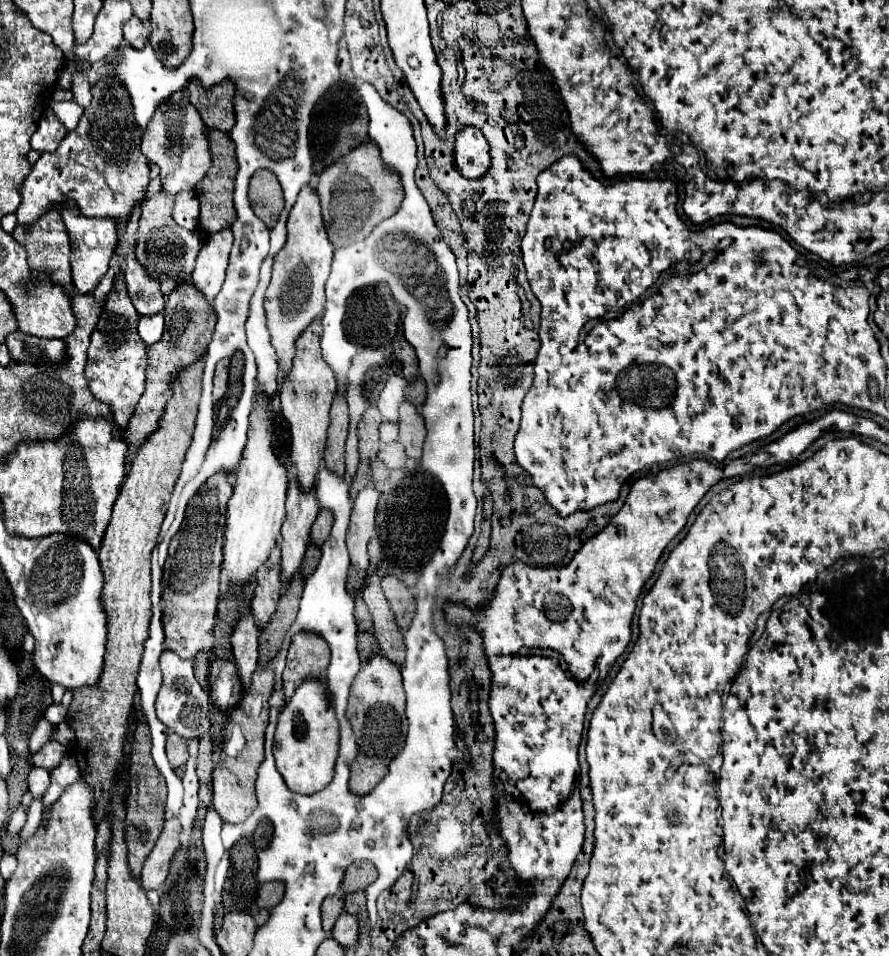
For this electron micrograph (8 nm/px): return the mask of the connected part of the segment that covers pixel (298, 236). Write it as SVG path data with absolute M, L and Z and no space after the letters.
M304 187L298 195L296 205L290 211L288 239L286 239L286 245L274 255L272 281L264 297L268 333L278 357L278 371L280 371L278 383L282 383L292 369L292 359L296 355L296 339L302 335L302 331L306 331L306 327L314 319L320 319L326 311L324 283L330 275L332 251L334 249L328 241L328 235L322 223L318 195L310 187Z

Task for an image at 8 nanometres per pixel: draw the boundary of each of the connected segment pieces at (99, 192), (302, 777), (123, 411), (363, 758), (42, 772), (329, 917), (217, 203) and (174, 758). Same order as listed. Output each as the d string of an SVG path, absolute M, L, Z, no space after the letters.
M100 77L92 85L92 103L84 109L84 115L74 131L70 131L60 147L52 153L42 153L38 163L32 167L30 175L26 177L26 183L22 185L22 203L16 211L18 223L30 223L38 219L42 213L46 213L52 207L60 207L64 199L72 199L78 207L80 213L86 217L112 217L116 221L126 219L134 205L138 205L148 187L148 161L140 151L142 143L142 129L134 119L132 111L132 101L124 85L112 77Z
M312 679L310 683L302 683L302 687L298 687L298 691L294 693L294 699L290 699L290 703L284 705L284 711L278 717L278 727L276 727L276 735L274 735L276 767L278 767L280 775L284 777L290 791L302 793L302 795L312 795L312 793L318 793L320 789L324 789L332 781L336 755L338 755L338 721L334 717L334 709L330 707L326 687L320 681Z
M116 279L114 289L106 299L106 307L100 315L100 321L92 333L90 347L88 347L88 361L86 361L86 379L92 395L108 403L112 409L114 423L118 427L126 427L138 399L146 387L146 343L138 335L138 321L140 315L134 311L130 297L126 295L126 285Z
M358 755L350 767L350 791L354 795L368 795L388 773L382 759L370 755Z
M34 767L28 775L28 789L34 797L42 797L46 787L50 785L50 775L46 769L40 769L40 767Z
M332 895L322 903L322 921L324 921L324 929L330 931L336 923L336 919L342 915L344 911L344 899L342 895Z
M208 131L208 141L210 141L210 153L212 153L214 165L208 171L206 179L202 179L202 183L198 183L196 197L200 199L200 227L208 233L216 233L216 231L228 229L232 225L232 221L236 219L232 193L234 193L234 179L238 173L238 163L236 163L236 155L234 155L234 141L230 139L228 133Z
M170 733L168 735L168 743L166 743L166 753L168 753L168 761L170 765L176 769L180 765L186 763L188 759L188 749L186 749L186 739L176 735L176 733Z

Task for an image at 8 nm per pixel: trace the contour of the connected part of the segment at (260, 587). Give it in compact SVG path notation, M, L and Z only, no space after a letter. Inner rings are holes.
M280 567L270 569L262 581L258 581L254 597L252 597L252 617L258 625L258 629L266 629L266 625L270 623L274 611L276 611L276 603L280 599L282 593L282 585L280 585Z

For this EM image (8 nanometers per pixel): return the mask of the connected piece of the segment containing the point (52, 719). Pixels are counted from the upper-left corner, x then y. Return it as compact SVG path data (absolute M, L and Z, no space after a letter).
M52 705L50 709L46 709L44 719L48 719L48 723L52 723L52 725L58 725L60 721L66 719L66 707L62 707L62 705Z

